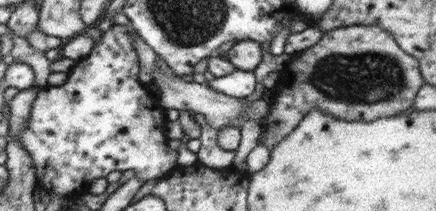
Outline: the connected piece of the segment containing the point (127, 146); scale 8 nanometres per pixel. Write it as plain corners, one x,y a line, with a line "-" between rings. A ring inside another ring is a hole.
113,24
101,39
94,43
89,55
76,61
76,67
68,72
66,83
61,86
47,86
38,92
33,111
27,119
26,129
21,131
20,145
28,152
38,186
55,195
69,195
77,189
79,195
89,191
91,181
107,177
113,171
133,169
139,180
149,181
161,177
177,166
177,151
167,149
165,139
165,109
157,103
157,97
151,97
147,89
137,81
137,53
131,45
133,29
129,24

